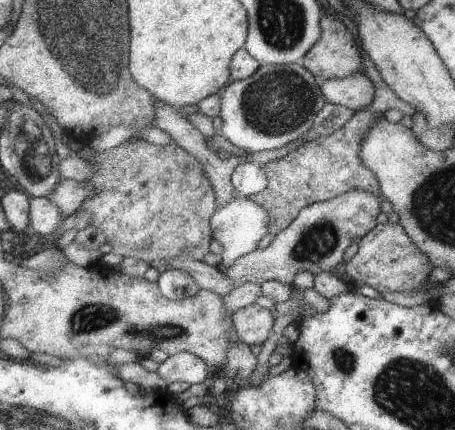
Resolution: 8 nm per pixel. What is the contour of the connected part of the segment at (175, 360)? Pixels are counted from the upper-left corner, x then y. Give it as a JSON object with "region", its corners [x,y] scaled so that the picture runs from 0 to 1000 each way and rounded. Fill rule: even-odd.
{"region":[[[409,816],[371,826],[349,847],[345,865],[369,895],[378,888],[407,888],[415,895],[448,888],[470,867],[444,833]]]}

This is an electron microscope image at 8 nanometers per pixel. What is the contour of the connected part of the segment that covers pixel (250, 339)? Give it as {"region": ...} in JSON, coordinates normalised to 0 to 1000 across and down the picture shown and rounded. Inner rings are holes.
{"region":[[[558,705],[519,721],[508,737],[527,793],[547,805],[576,805],[596,779],[607,730]]]}

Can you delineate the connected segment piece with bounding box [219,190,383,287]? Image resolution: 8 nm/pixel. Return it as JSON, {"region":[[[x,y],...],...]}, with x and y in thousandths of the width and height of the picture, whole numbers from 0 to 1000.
{"region":[[[765,442],[745,458],[703,472],[677,477],[655,505],[642,514],[629,535],[620,535],[580,581],[558,581],[519,600],[519,609],[501,623],[481,628],[501,642],[514,665],[545,656],[585,656],[609,651],[631,663],[644,663],[655,633],[730,633],[752,612],[752,600],[765,584],[765,572],[789,563],[833,519],[826,502],[837,493],[842,458],[822,456],[800,442]]]}

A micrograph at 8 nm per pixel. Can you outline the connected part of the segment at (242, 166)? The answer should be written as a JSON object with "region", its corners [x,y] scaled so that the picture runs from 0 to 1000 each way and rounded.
{"region":[[[536,372],[510,398],[508,423],[521,451],[552,458],[589,433],[589,412],[574,381]]]}

